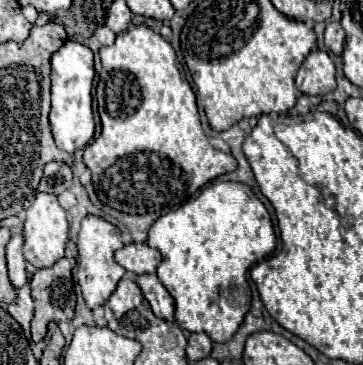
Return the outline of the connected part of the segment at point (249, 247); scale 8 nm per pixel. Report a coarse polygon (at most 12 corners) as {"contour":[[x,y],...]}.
{"contour":[[247,184],[204,186],[147,238],[175,322],[229,342],[275,250]]}

